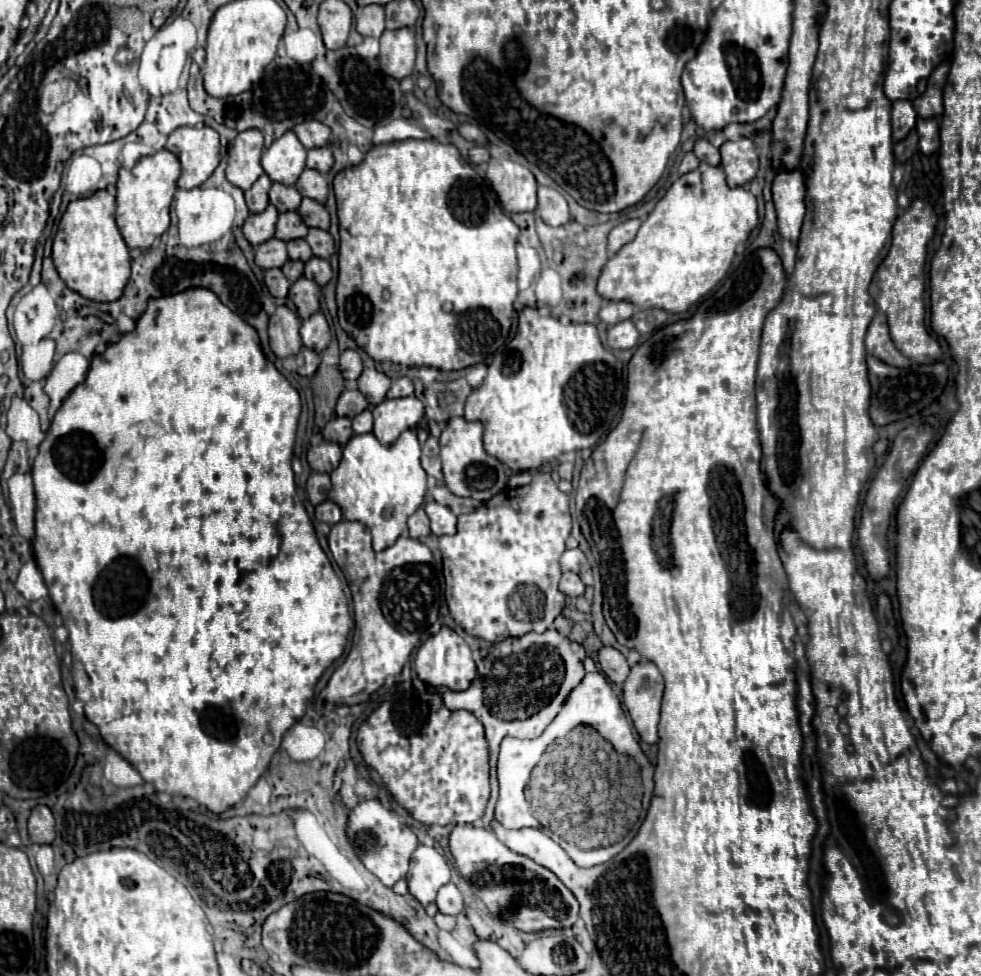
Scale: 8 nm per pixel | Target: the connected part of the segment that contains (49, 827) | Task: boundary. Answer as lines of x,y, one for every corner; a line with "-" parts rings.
36,806
28,818
28,834
36,844
52,844
54,842
54,816
48,806

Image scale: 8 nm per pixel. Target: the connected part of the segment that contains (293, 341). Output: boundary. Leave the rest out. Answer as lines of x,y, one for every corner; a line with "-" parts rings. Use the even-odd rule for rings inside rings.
278,306
276,312
270,316
270,348
278,358
296,356
302,348
300,324
302,320
288,306

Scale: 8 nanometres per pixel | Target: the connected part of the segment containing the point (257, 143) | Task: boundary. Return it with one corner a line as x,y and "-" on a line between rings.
252,128
240,132
228,152
226,178
234,186
248,190
264,174
264,168
260,164
262,150
264,150
264,138
260,130

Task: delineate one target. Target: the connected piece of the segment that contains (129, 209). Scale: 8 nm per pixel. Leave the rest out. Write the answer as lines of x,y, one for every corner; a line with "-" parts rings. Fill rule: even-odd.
158,150
152,156
142,156
132,170
120,170
118,174
118,210
116,224
128,248
148,248
170,226
170,202
176,192
176,180
180,176
180,160
170,150

